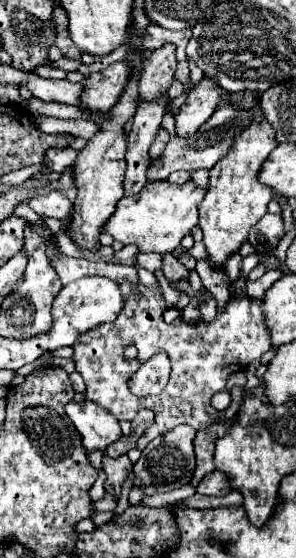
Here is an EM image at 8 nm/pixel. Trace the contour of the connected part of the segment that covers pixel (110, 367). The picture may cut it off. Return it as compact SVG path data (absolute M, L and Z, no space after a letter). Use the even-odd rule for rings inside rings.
M117 281L117 283L121 283L121 291L125 291L125 297L129 299L129 303L125 303L125 311L121 311L121 315L113 323L105 323L105 327L95 327L93 331L87 331L73 345L75 369L81 373L87 385L85 391L87 399L107 409L117 419L127 419L127 421L133 421L133 417L141 409L151 409L155 413L155 423L139 439L137 447L141 451L149 445L149 441L153 441L159 435L165 435L167 431L175 429L181 423L191 425L193 429L199 431L211 427L217 419L231 419L243 403L243 387L233 387L233 403L223 411L211 405L211 397L225 389L225 381L229 373L241 371L251 361L259 359L265 351L271 349L269 331L261 327L259 299L251 299L251 297L229 299L225 313L217 315L213 323L189 325L177 319L171 325L167 325L163 321L163 311L167 309L167 305L161 297L161 289L147 289L139 283L139 291L143 293L143 297L135 301L135 297L131 295L131 285L127 281ZM125 345L135 345L139 355L135 359L125 359L123 357ZM159 349L163 349L169 355L173 367L167 387L161 391L161 395L149 399L131 395L127 391L129 377Z

